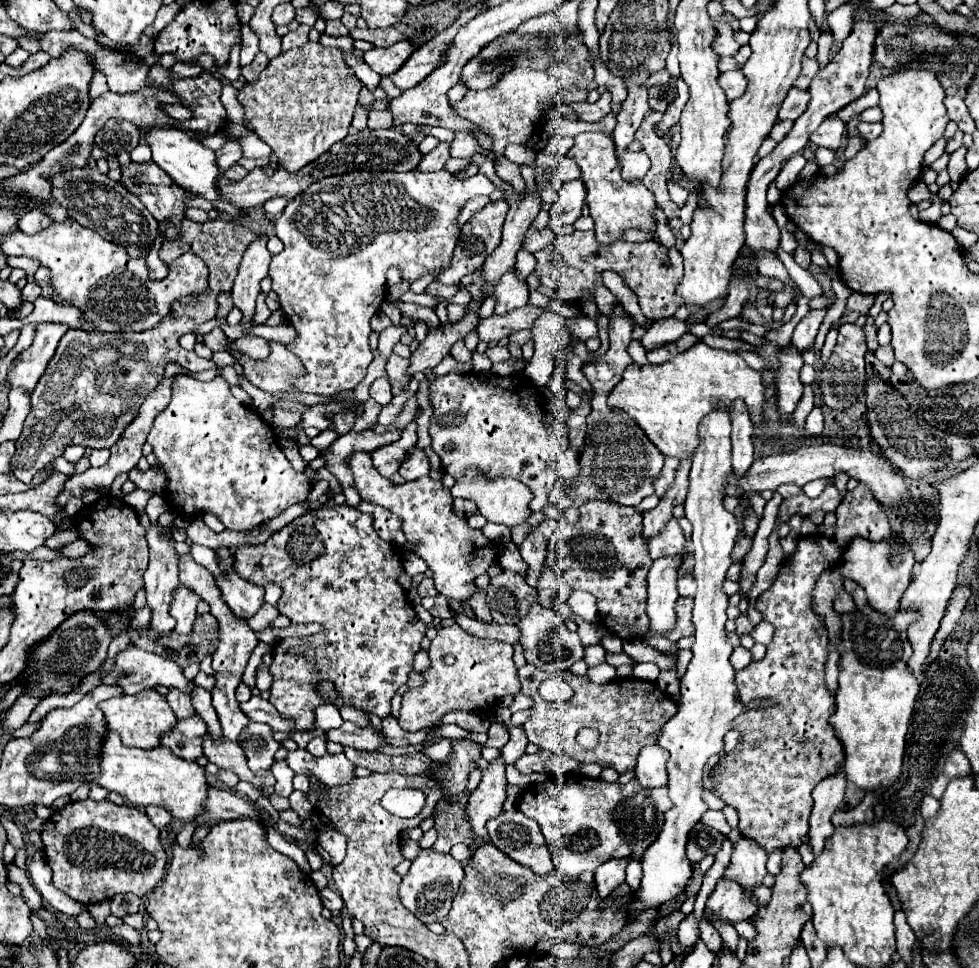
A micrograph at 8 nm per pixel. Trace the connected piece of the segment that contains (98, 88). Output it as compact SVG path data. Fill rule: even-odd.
M97 71L90 82L90 98L98 98L102 96L104 92L108 92L108 86L106 86L106 76L101 71Z

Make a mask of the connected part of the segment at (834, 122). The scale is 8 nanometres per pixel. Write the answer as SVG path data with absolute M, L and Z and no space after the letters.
M828 116L810 136L810 142L816 146L828 148L828 150L838 150L842 146L842 134L844 134L844 122L836 116Z

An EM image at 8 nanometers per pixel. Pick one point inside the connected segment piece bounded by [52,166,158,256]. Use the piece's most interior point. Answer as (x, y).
(94, 200)

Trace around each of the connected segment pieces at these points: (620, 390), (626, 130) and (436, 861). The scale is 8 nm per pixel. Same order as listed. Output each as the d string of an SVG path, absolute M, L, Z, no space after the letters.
M704 342L694 344L690 350L678 354L668 364L662 366L636 366L630 364L624 370L620 384L612 390L608 404L630 412L636 424L644 428L646 436L660 448L664 456L678 460L692 460L700 444L698 426L704 416L716 408L732 410L736 400L744 400L752 428L760 432L762 440L776 440L772 428L764 422L764 380L762 374L752 370L744 358L736 352L716 350Z
M632 74L628 78L628 98L622 104L618 114L618 124L612 132L612 140L616 146L616 156L622 156L628 144L634 140L636 128L640 128L644 116L650 112L648 108L648 92L642 86L648 74Z
M430 848L422 850L402 880L400 900L402 900L404 908L414 912L414 916L418 920L422 920L424 924L440 922L446 916L446 912L450 910L452 898L456 896L462 878L464 878L464 866L458 860L454 860L450 854L444 856L444 854L432 852Z

